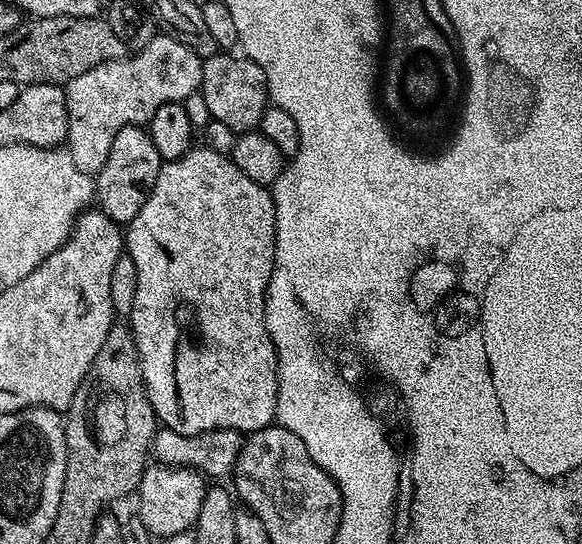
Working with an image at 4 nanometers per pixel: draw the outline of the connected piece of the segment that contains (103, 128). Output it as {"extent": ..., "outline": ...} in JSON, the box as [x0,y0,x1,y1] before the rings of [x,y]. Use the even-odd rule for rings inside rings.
{"extent":[65,33,203,176],"outline":[[[160,33],[145,48],[134,51],[130,56],[97,64],[97,68],[89,68],[89,72],[81,72],[72,82],[66,83],[67,95],[67,141],[65,149],[71,154],[73,163],[81,172],[90,176],[98,175],[99,169],[105,164],[105,156],[109,156],[109,147],[113,144],[113,136],[126,126],[143,126],[150,122],[153,112],[161,108],[161,104],[188,101],[191,93],[198,91],[203,85],[201,72],[203,59],[198,58],[185,44],[173,40],[169,35]]]}

